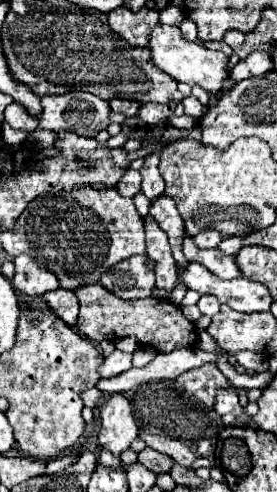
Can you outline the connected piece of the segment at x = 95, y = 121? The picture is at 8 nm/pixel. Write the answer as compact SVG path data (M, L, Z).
M70 92L42 98L42 130L70 130L94 138L110 124L110 102L88 92Z

